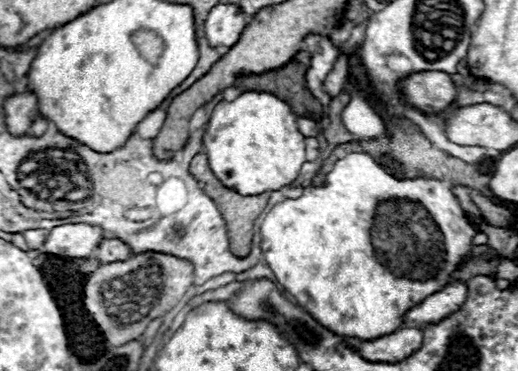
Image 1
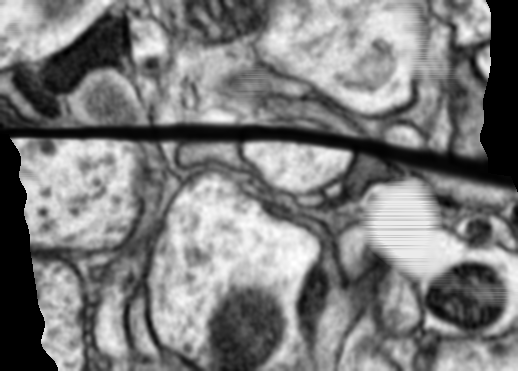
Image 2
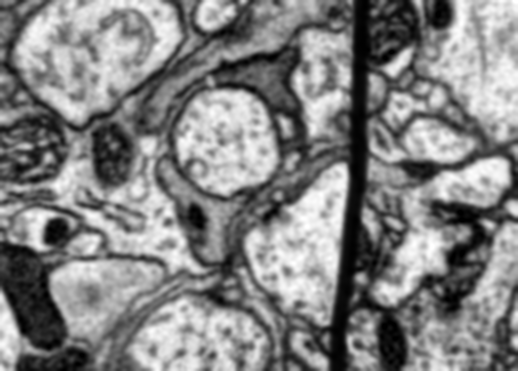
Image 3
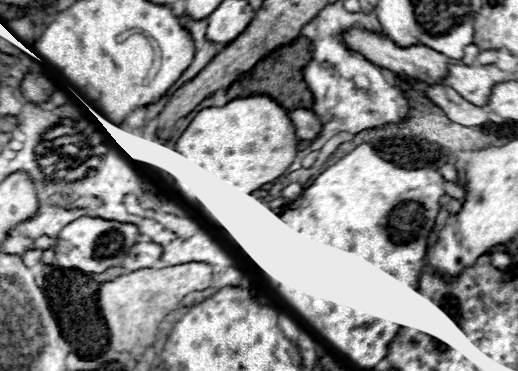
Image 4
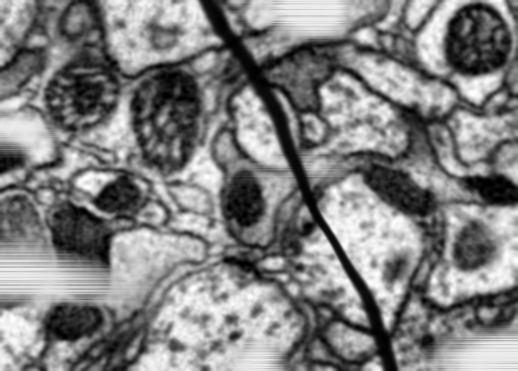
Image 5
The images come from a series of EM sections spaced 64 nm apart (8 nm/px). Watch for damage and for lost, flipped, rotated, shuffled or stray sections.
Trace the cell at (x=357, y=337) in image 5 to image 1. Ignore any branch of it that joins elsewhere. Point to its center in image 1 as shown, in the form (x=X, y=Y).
(x=397, y=347)

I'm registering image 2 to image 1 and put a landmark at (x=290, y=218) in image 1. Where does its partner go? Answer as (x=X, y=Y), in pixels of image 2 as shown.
(x=226, y=194)

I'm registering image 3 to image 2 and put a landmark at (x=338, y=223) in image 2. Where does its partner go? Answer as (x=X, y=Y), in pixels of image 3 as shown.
(x=325, y=137)

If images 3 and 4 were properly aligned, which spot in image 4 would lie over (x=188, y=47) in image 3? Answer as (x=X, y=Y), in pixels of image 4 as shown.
(x=197, y=68)

